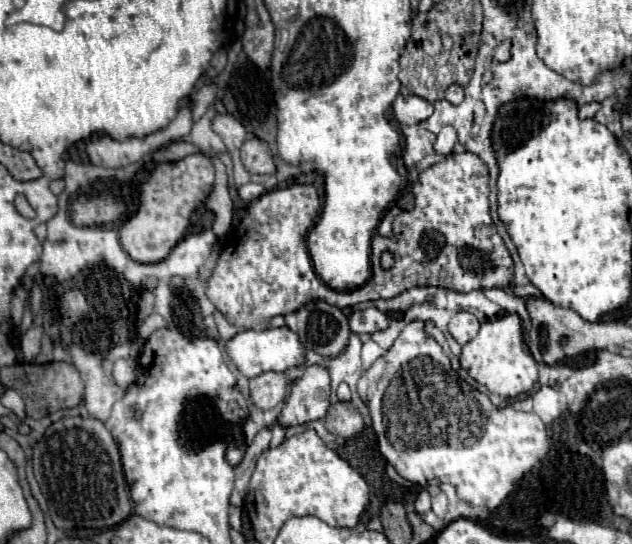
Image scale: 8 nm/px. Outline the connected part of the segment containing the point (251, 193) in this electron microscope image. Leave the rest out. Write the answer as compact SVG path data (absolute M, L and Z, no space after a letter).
M248 182L248 184L244 184L244 186L238 188L238 194L240 194L240 198L242 198L244 202L252 202L252 200L256 200L258 196L264 194L264 186L258 184L258 182Z

